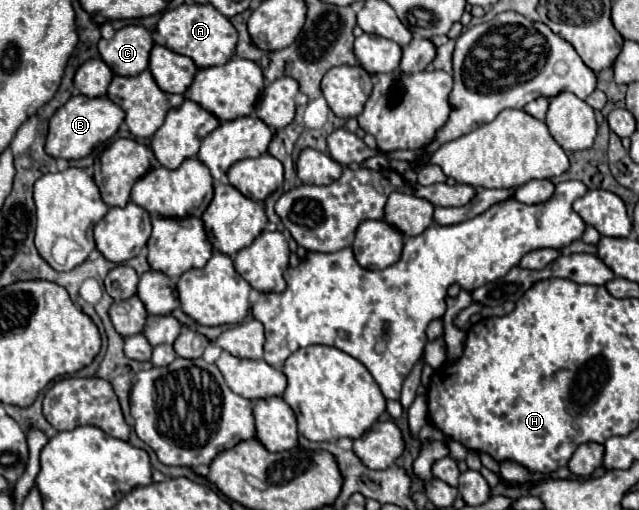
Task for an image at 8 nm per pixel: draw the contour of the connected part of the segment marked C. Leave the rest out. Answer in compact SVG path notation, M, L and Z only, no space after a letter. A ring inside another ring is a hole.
M125 26L115 32L113 38L99 40L101 60L119 76L137 76L147 70L149 52L153 40L147 28L143 26Z

